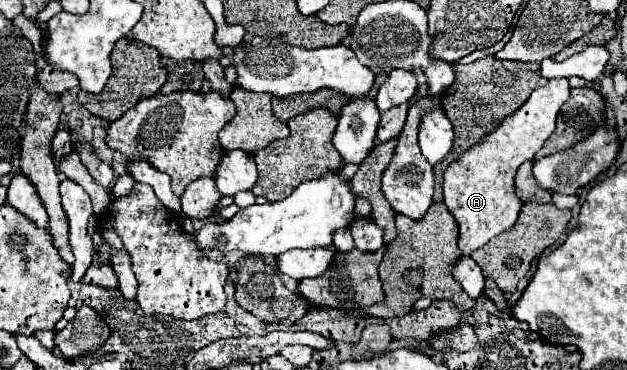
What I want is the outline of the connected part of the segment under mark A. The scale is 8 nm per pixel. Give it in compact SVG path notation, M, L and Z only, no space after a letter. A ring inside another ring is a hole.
M566 78L550 80L546 86L536 88L530 94L530 98L516 112L508 114L508 118L502 120L500 128L490 132L480 144L474 144L472 148L468 148L468 152L464 152L460 158L456 158L444 170L444 204L448 206L448 210L452 212L452 216L458 222L458 230L460 230L458 248L464 256L470 256L476 248L482 248L490 238L498 236L500 232L510 230L516 224L518 212L520 212L520 206L522 206L522 202L520 202L520 198L516 196L516 190L514 190L516 170L522 162L532 160L534 154L544 146L548 136L554 132L556 114L568 98L570 98L570 84L568 84Z

